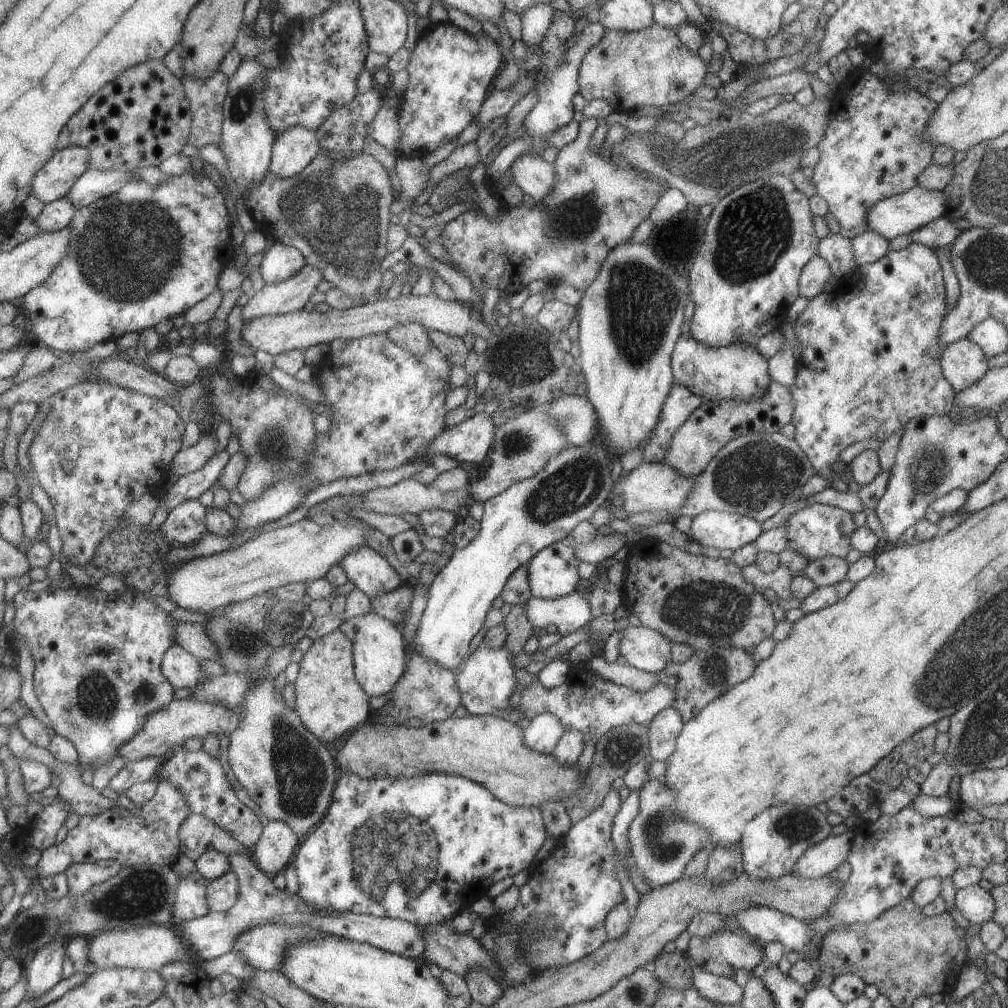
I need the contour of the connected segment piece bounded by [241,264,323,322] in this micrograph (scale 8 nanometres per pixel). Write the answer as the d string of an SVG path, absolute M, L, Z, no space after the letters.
M306 264L291 278L275 284L264 284L261 290L250 292L249 299L241 310L241 320L247 322L257 316L297 312L315 294L316 286L321 280L321 272Z

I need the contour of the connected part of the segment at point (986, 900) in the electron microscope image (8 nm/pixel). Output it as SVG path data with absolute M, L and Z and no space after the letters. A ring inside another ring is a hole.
M975 884L956 890L954 906L970 924L983 924L991 920L995 903L989 891Z

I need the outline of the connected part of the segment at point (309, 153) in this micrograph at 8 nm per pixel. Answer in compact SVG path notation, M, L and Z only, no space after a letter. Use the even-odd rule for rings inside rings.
M303 126L285 128L274 138L268 171L275 178L289 178L301 172L320 151L315 131Z

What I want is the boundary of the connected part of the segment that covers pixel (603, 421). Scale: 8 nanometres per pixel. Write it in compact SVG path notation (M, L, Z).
M644 241L617 244L609 250L597 276L583 291L576 306L578 312L579 363L587 390L585 395L597 416L597 430L613 457L633 450L660 418L661 407L674 383L670 367L675 341L681 334L683 310L690 301L689 282L665 266L667 262Z

